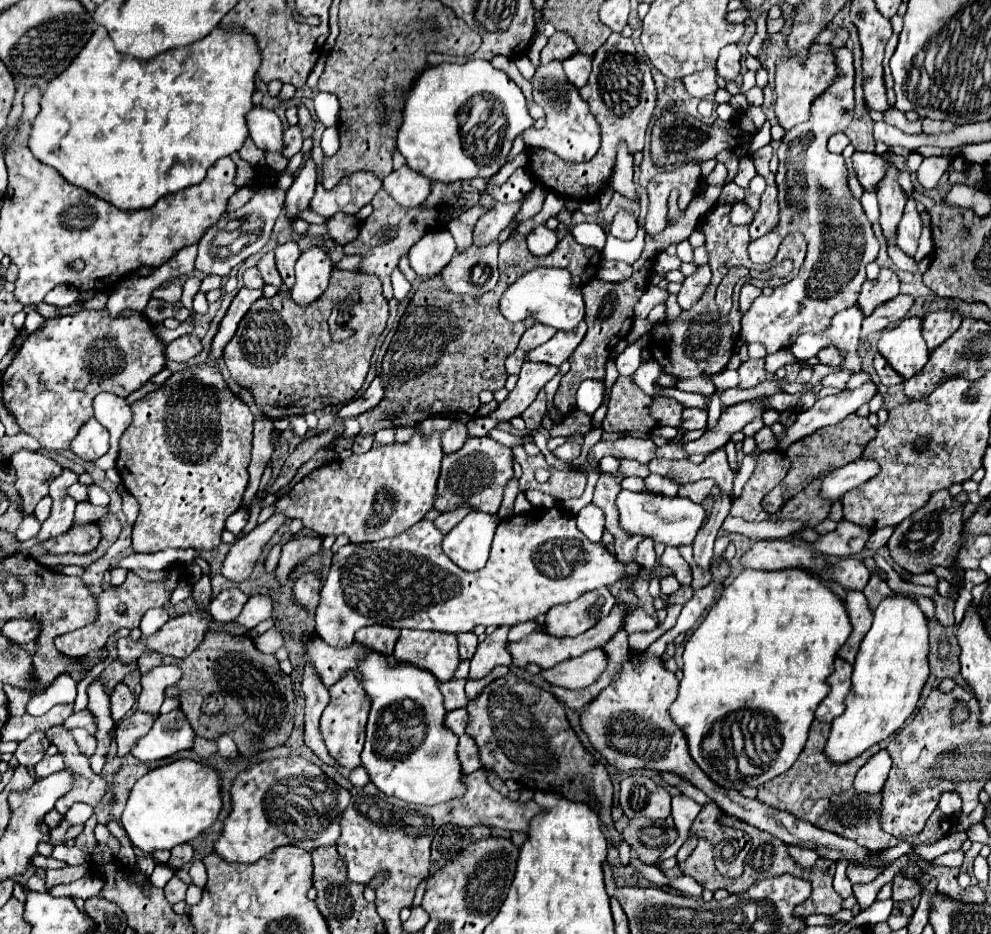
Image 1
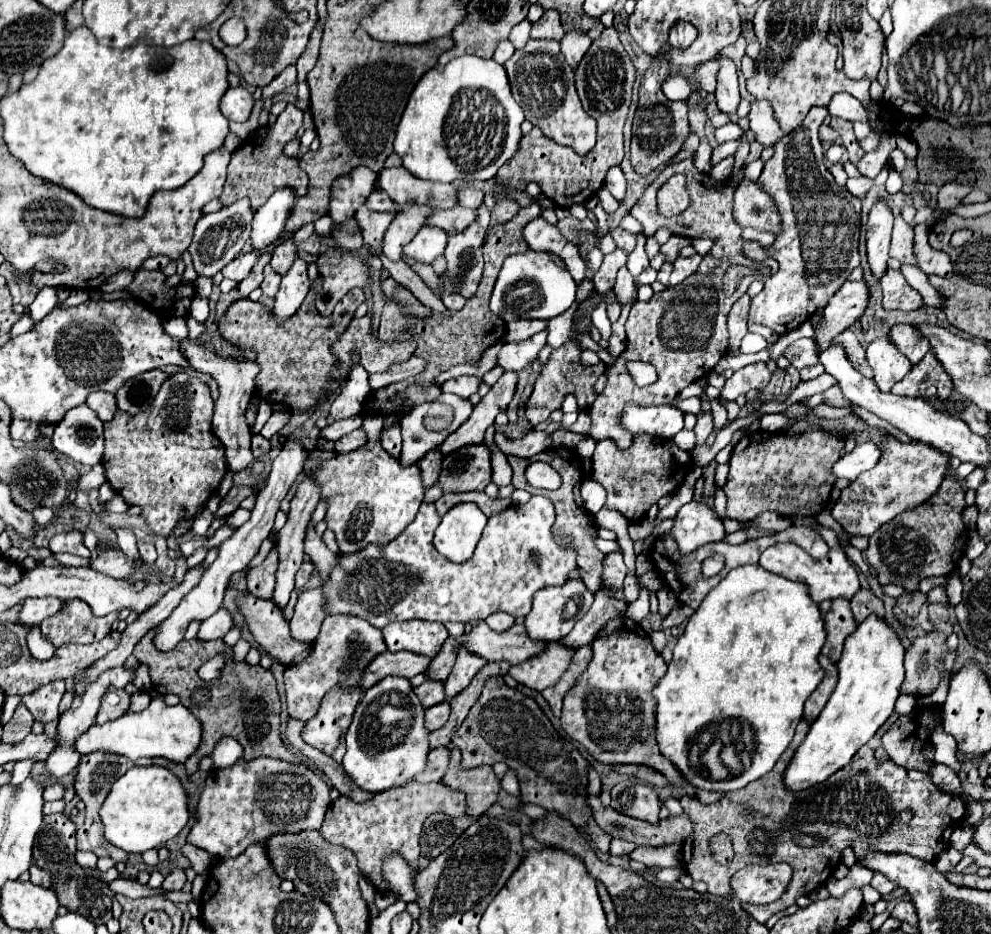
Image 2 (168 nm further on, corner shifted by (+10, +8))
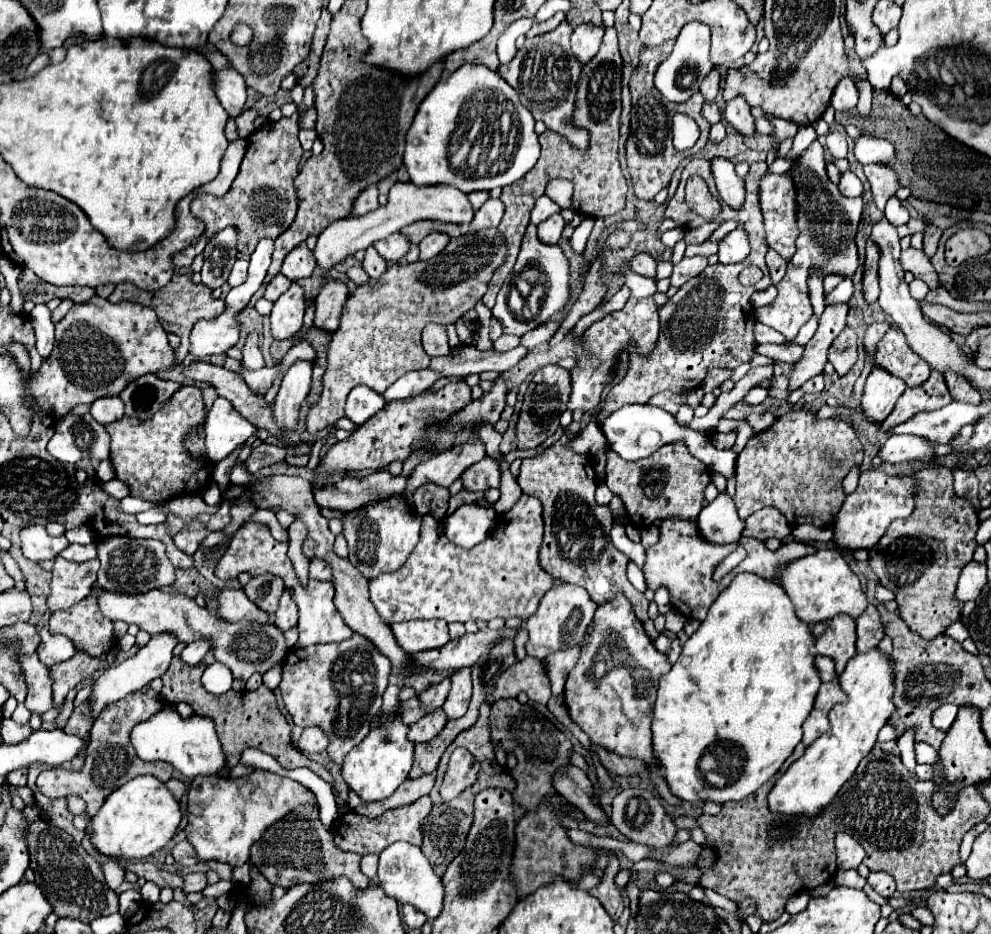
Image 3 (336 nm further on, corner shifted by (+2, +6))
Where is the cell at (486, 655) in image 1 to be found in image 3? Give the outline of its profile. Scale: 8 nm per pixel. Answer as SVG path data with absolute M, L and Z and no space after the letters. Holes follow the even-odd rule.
M461 668L461 670L457 670L457 674L453 674L451 690L443 704L447 718L449 720L461 718L469 708L469 700L471 700L471 670Z

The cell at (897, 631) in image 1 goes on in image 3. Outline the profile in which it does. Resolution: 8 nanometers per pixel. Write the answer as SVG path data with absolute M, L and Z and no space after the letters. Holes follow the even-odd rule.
M877 648L857 654L849 660L845 672L839 676L839 686L847 694L845 704L833 706L829 712L831 730L821 734L805 754L791 764L791 768L773 784L769 792L769 810L787 816L817 816L827 808L843 784L853 776L859 762L871 752L877 732L893 714L893 666L889 656L881 656Z

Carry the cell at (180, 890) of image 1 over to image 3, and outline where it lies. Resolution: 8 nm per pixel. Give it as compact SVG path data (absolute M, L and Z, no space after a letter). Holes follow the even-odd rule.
M203 872L185 876L185 886L183 886L185 892L201 892L205 886L207 886L207 876Z

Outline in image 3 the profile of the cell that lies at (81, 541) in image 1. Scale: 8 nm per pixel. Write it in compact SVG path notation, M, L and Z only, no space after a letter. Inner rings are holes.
M69 544L69 546L61 552L61 556L67 558L67 560L71 560L71 562L87 562L87 560L97 558L97 548L95 548L95 544L89 544L89 546Z

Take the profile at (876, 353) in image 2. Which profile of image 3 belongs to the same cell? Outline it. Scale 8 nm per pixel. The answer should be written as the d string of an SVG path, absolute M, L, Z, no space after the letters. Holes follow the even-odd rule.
M875 366L865 382L861 396L861 412L865 420L867 422L885 420L891 414L897 398L905 392L905 388L907 386L905 382L901 382L901 378L893 378L885 374L885 370Z

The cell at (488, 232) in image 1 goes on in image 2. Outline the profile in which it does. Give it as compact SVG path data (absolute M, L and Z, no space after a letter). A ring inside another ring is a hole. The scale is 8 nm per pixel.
M455 206L455 208L451 208L451 210L435 210L435 212L429 216L427 224L443 228L447 234L455 234L455 232L465 230L475 218L477 218L477 210L475 210L475 208Z

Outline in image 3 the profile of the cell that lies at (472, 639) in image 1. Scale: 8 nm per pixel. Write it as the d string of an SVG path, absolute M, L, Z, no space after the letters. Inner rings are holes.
M449 678L445 682L439 682L437 686L431 686L429 690L425 690L425 694L419 696L421 708L425 710L425 714L431 714L433 710L441 708L447 698L447 692L449 692Z

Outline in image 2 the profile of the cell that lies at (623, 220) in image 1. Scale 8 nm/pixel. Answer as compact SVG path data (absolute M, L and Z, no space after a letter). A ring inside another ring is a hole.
M613 228L611 230L611 236L615 238L617 246L623 248L623 250L627 250L627 252L631 252L635 248L635 236L631 232L627 232L623 228Z

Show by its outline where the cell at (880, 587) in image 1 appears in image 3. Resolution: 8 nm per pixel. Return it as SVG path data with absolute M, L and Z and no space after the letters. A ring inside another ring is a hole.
M869 604L865 614L857 618L857 654L877 648L883 636L885 634L883 634L883 624L879 620L879 612L875 606Z

